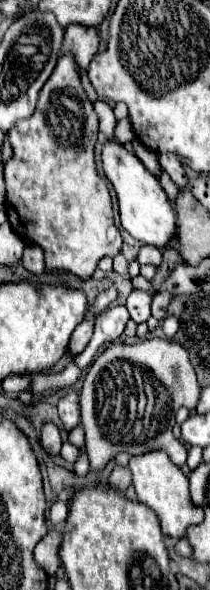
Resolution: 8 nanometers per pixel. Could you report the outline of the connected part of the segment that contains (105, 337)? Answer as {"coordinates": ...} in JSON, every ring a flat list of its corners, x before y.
{"coordinates":[[114,305,110,309,106,309,104,313,100,313,96,317,96,325,94,325,94,337,88,343,88,347,74,359,74,363,80,369,86,369,90,365,90,361,94,359,94,353,98,351,98,347,102,343,110,343,114,339,118,339,124,331,124,325,128,321,128,311,124,305]]}

